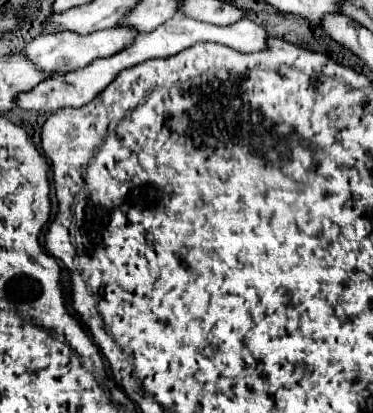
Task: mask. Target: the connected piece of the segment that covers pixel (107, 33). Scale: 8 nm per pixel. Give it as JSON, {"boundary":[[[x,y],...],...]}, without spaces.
{"boundary":[[[115,28],[109,30],[101,30],[97,34],[89,34],[89,38],[77,38],[75,34],[63,34],[61,38],[53,38],[53,36],[37,36],[35,40],[31,40],[21,54],[25,58],[29,58],[37,68],[41,68],[43,72],[49,74],[67,74],[79,68],[85,68],[87,64],[91,64],[97,58],[107,58],[109,54],[115,54],[115,50],[121,50],[121,46],[133,42],[137,34],[133,34],[133,30],[121,32]]]}

